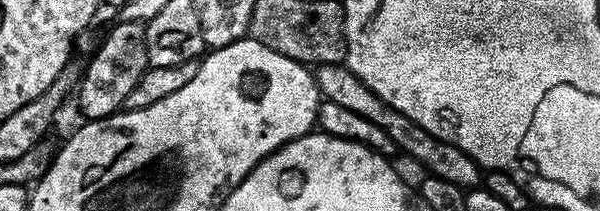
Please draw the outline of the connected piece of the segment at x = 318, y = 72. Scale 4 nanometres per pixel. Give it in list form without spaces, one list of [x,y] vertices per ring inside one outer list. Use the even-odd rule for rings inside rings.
[[[326,64],[325,66],[316,66],[314,70],[316,83],[320,89],[320,96],[323,101],[333,102],[340,105],[341,108],[350,108],[350,112],[358,112],[358,116],[366,116],[366,120],[371,120],[378,124],[394,140],[394,144],[401,151],[405,150],[414,161],[420,166],[428,169],[427,173],[434,178],[450,180],[450,184],[458,184],[465,188],[476,188],[482,182],[482,167],[476,163],[462,148],[458,148],[453,142],[438,140],[438,136],[430,136],[426,128],[418,128],[410,116],[402,116],[402,112],[394,112],[386,100],[378,100],[354,72],[350,72],[347,66],[343,64]],[[481,174],[481,178],[480,178]]]

